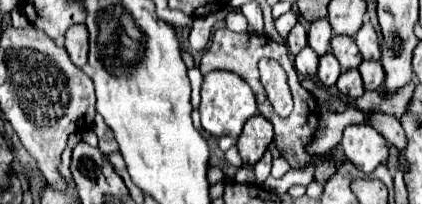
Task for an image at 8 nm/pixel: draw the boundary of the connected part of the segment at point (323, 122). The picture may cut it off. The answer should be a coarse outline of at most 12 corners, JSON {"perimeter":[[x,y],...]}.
{"perimeter":[[359,109],[343,113],[323,111],[309,155],[319,155],[339,145],[343,129],[367,123]]}

